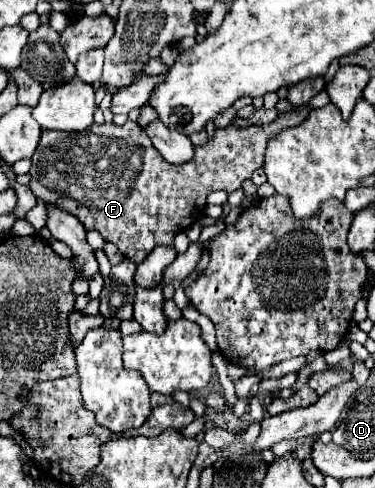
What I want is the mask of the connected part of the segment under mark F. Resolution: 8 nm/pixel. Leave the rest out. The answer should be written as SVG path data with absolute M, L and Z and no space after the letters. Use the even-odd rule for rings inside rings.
M303 107L303 109L297 109L295 113L279 115L273 123L267 123L267 125L249 125L249 127L227 125L225 129L215 129L213 137L209 137L209 141L205 145L195 147L195 157L183 165L167 163L161 157L161 153L153 147L147 133L133 121L127 121L123 125L117 125L113 121L103 123L103 125L95 123L87 133L43 131L39 149L31 157L33 167L31 167L29 187L37 199L51 201L53 205L59 205L61 209L75 213L75 217L79 217L79 221L83 221L85 229L99 231L103 235L103 239L115 243L125 257L131 257L131 261L141 263L155 245L171 245L173 237L179 231L187 229L201 217L201 213L207 205L209 193L213 193L217 189L225 189L231 193L243 181L251 179L251 175L263 165L263 153L265 153L267 139L287 127L299 125L307 117L307 111L309 111L309 107ZM231 139L257 139L257 153L255 153L255 145L253 145L253 149L249 147L249 151L247 151L247 143L245 143L245 153L241 153L243 149L241 147L237 149L237 143L233 147L233 143L229 143Z

